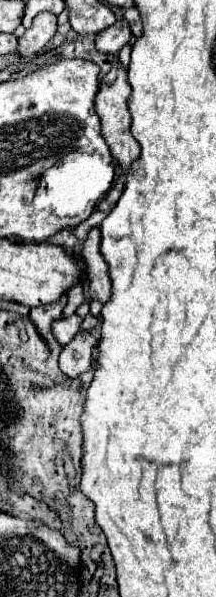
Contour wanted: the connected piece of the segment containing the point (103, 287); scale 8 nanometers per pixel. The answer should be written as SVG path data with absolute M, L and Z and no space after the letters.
M97 226L91 228L87 240L83 242L83 260L87 264L91 298L107 302L111 296L111 280L109 280L109 268L99 252L99 228Z

